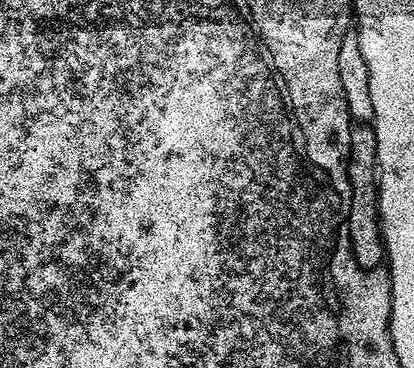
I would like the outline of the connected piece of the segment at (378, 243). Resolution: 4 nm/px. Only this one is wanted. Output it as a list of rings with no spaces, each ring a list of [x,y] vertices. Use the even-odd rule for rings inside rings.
[[[358,123],[351,128],[350,146],[346,152],[346,174],[350,184],[348,235],[352,255],[362,269],[377,269],[384,261],[384,242],[378,220],[378,152],[373,124]]]

